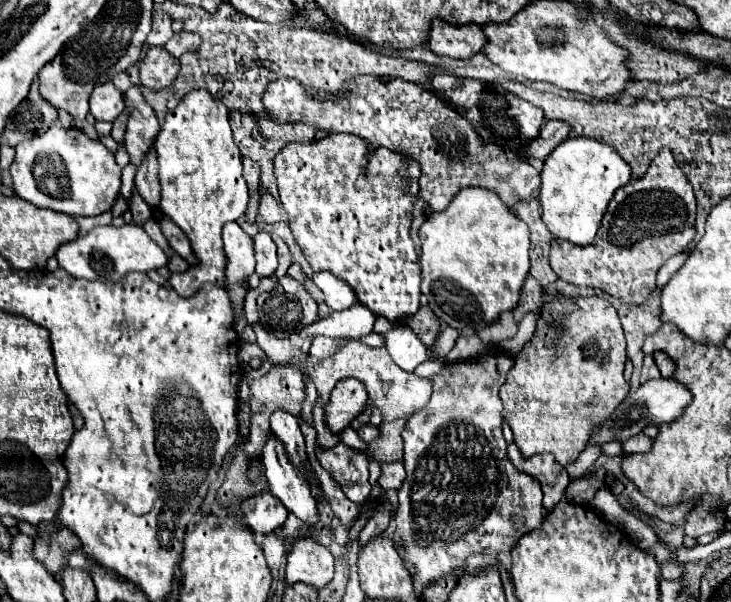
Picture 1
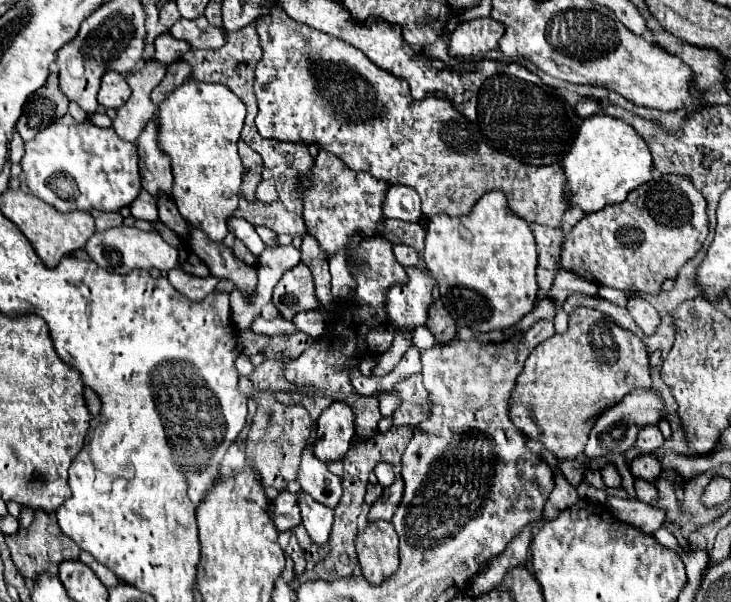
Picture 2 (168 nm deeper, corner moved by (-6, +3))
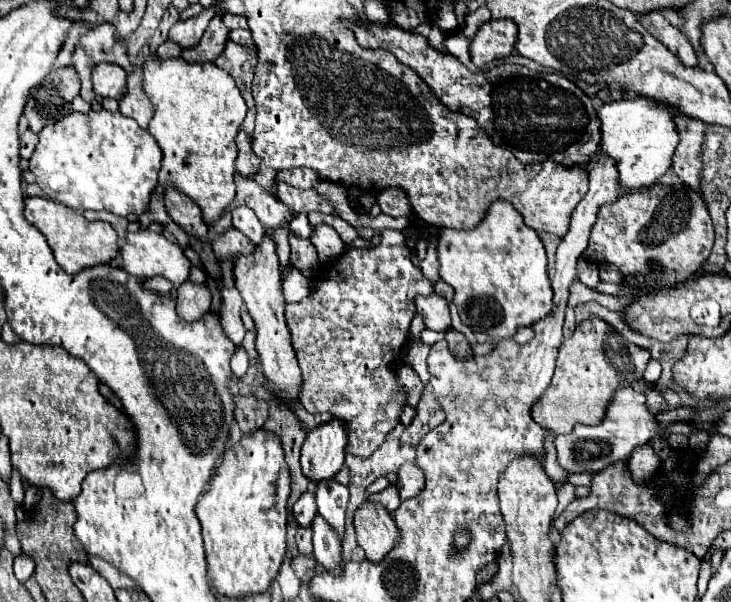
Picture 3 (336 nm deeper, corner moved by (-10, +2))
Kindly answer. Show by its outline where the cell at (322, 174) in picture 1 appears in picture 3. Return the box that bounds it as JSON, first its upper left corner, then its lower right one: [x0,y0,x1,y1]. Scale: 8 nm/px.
[414,292,450,332]

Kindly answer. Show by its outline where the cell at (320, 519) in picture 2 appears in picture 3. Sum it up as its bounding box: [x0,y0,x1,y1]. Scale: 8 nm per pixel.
[312,514,342,572]

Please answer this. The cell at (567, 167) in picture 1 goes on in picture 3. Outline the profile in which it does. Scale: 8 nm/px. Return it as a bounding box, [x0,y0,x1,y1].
[596,98,678,188]

